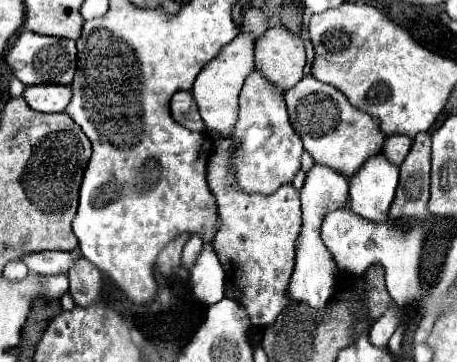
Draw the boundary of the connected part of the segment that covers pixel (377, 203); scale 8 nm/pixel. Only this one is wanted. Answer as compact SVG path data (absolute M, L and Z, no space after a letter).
M382 153L368 159L350 177L350 209L374 223L390 223L388 211L396 195L398 169Z

